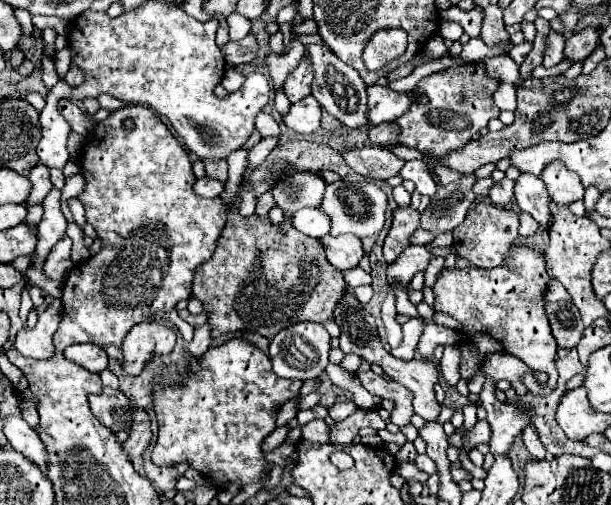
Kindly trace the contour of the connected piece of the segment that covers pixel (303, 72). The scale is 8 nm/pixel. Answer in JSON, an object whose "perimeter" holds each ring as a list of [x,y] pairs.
{"perimeter":[[[301,59],[299,65],[287,75],[283,91],[291,103],[301,101],[303,97],[311,95],[311,81],[313,81],[313,67],[309,67],[309,59]]]}

